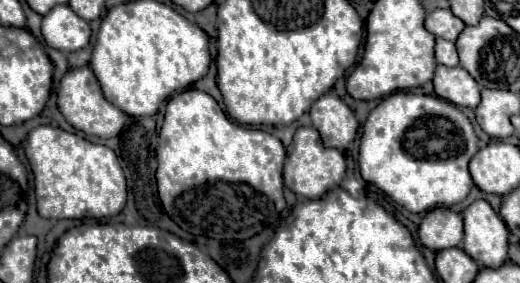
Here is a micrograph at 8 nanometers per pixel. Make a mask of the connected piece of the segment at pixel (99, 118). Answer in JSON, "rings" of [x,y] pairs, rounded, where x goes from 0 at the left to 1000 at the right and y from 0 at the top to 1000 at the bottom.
{"rings":[[[150,237],[135,244],[123,279],[115,286],[112,314],[112,385],[123,406],[123,420],[150,463],[162,463],[165,477],[188,484],[188,491],[212,491],[223,484],[242,428],[242,399],[235,399],[227,378],[208,364],[192,322],[188,279],[181,272],[173,237]]]}

